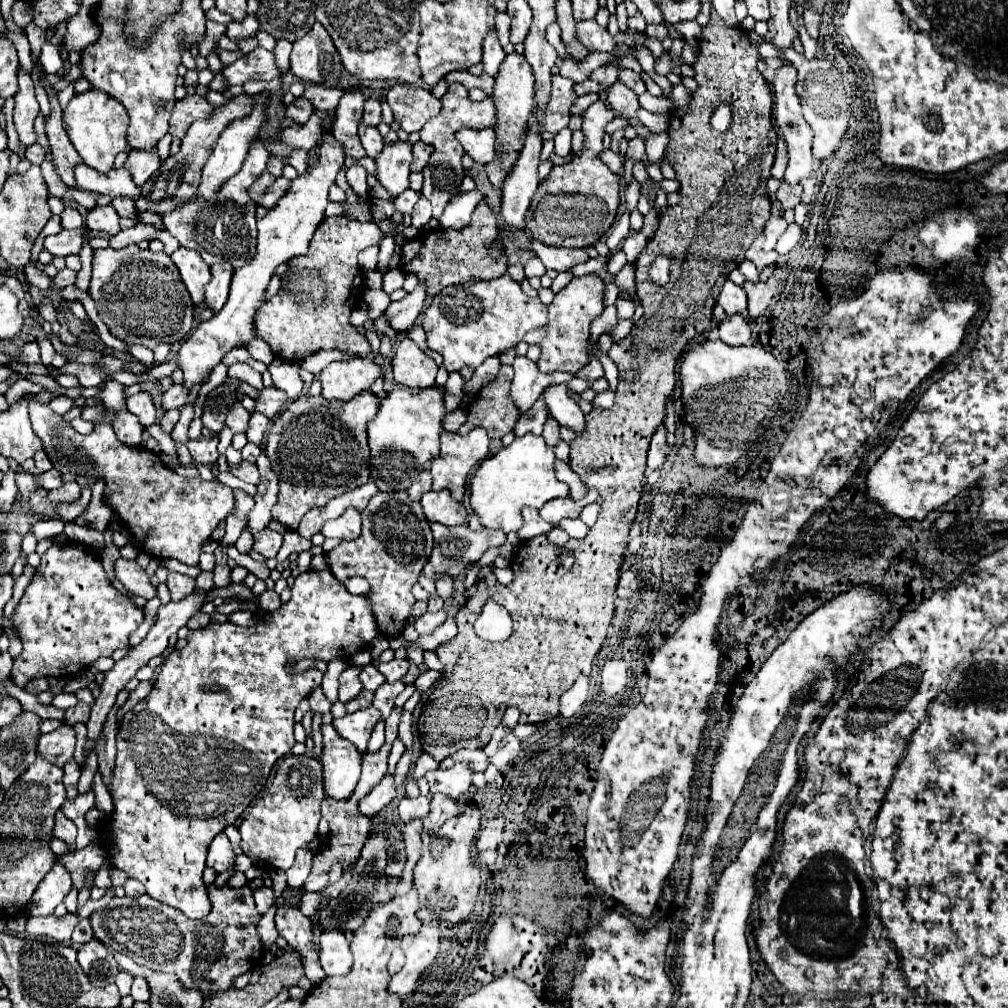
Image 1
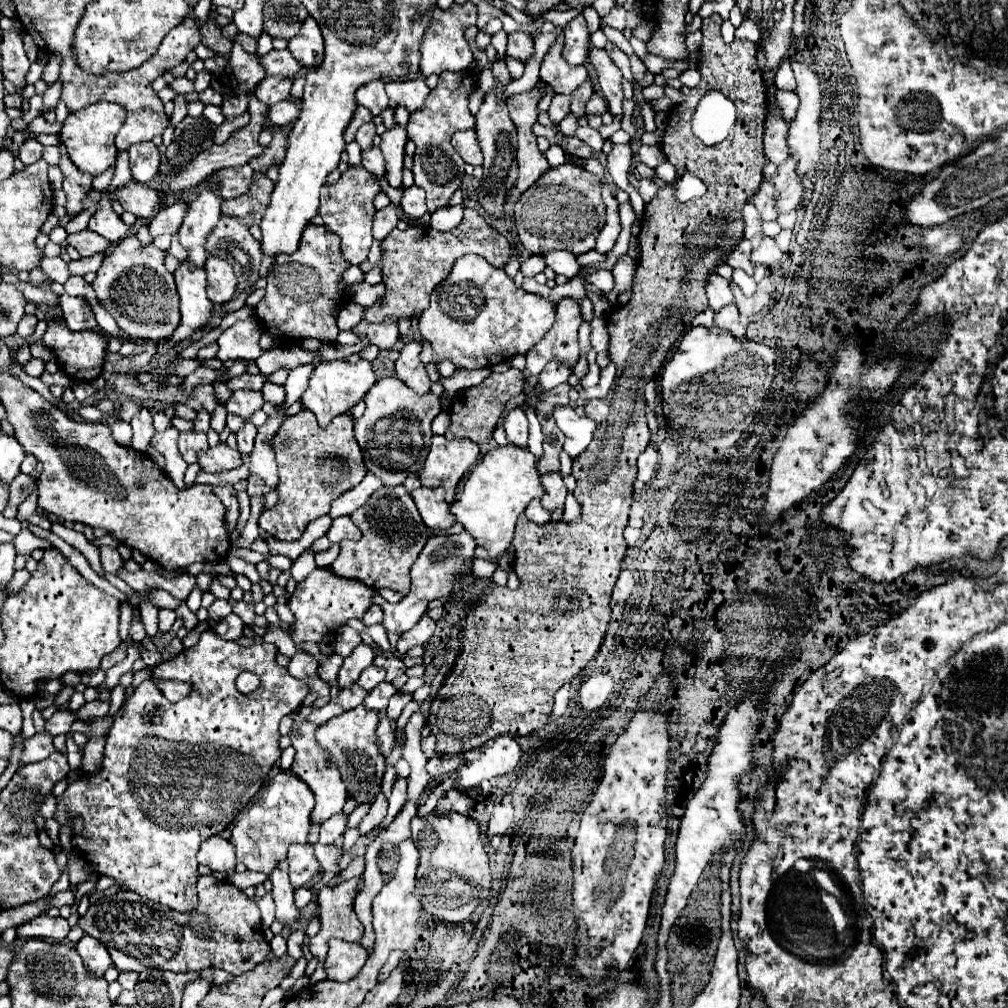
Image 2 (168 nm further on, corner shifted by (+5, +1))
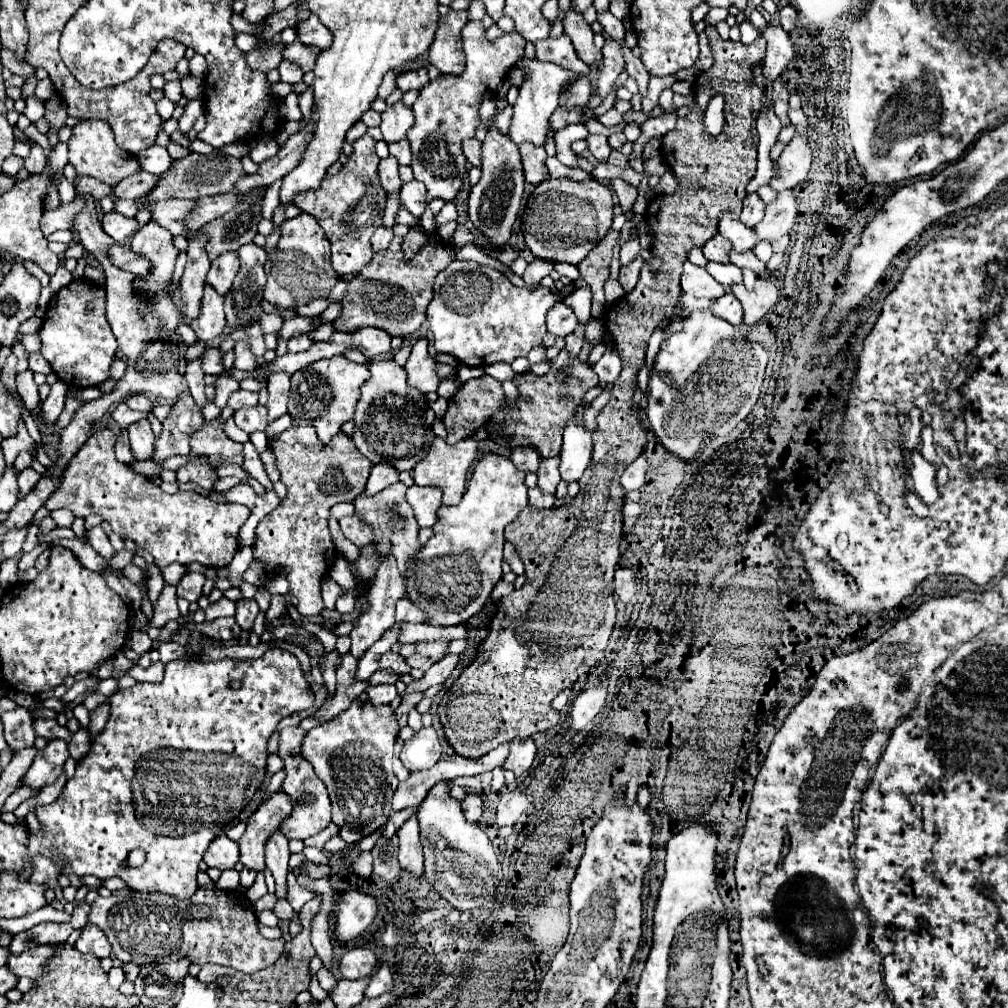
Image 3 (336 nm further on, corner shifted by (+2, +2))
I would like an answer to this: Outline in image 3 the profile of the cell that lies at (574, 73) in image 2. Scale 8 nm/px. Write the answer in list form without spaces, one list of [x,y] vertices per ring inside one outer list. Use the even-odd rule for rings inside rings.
[[[577,78],[575,82],[569,84],[569,88],[565,88],[561,92],[561,98],[559,98],[559,104],[561,106],[567,106],[567,108],[573,108],[573,106],[587,106],[591,98],[591,82],[589,78]]]

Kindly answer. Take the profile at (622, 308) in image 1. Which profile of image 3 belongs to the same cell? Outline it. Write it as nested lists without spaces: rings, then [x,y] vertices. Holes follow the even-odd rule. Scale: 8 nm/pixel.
[[[453,260],[435,280],[433,286],[435,294],[433,300],[427,306],[427,324],[433,334],[435,350],[443,354],[451,354],[455,360],[467,364],[467,366],[489,366],[495,362],[513,362],[519,356],[527,356],[531,348],[539,346],[545,336],[545,316],[547,312],[557,304],[563,302],[567,296],[575,292],[575,282],[567,284],[565,290],[527,290],[513,286],[505,274],[501,274],[495,268],[481,266],[477,262],[467,260]]]

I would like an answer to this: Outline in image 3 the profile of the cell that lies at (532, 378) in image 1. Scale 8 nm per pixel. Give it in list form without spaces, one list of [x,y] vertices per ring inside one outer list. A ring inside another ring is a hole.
[[[527,444],[527,446],[515,446],[515,448],[511,448],[511,462],[519,470],[523,470],[523,472],[537,472],[541,458],[539,458],[537,448],[531,446],[531,444]]]

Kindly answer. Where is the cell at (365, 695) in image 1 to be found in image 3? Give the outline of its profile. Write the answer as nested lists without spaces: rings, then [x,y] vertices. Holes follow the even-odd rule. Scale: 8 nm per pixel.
[[[345,654],[341,656],[341,662],[335,670],[337,674],[337,690],[333,694],[333,698],[329,702],[325,702],[313,716],[307,716],[301,720],[301,728],[305,730],[311,730],[327,720],[331,720],[333,716],[339,716],[341,712],[345,712],[351,702],[367,690],[367,682],[361,682],[355,678],[355,672],[357,672],[357,660],[353,660],[353,656]]]

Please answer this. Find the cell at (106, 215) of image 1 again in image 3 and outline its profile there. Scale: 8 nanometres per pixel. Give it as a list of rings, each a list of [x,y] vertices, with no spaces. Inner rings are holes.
[[[115,210],[103,214],[101,226],[103,226],[103,230],[105,230],[117,244],[123,244],[127,238],[131,238],[131,236],[139,230],[139,226],[137,226],[137,222],[135,222],[133,218],[125,218],[123,214],[119,214],[119,212],[115,212]]]

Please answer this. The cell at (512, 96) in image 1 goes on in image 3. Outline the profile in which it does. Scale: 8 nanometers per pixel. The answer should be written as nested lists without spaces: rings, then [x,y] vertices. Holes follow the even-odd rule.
[[[493,120],[487,130],[487,136],[483,140],[483,166],[481,166],[483,176],[471,188],[469,204],[467,204],[469,220],[495,246],[507,244],[507,240],[511,236],[513,222],[519,212],[519,202],[521,202],[521,194],[523,194],[523,186],[525,186],[523,168],[521,168],[521,154],[519,154],[517,144],[509,138],[511,138],[509,134],[501,134],[497,130],[495,120]]]

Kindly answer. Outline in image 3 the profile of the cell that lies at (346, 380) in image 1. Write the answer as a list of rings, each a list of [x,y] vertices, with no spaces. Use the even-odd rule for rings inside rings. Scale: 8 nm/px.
[[[335,356],[329,360],[317,360],[295,372],[291,376],[291,396],[289,396],[289,414],[295,424],[309,424],[317,430],[321,442],[329,442],[339,430],[341,424],[353,418],[355,406],[359,402],[359,388],[369,380],[371,372],[365,364],[349,362],[345,356]]]

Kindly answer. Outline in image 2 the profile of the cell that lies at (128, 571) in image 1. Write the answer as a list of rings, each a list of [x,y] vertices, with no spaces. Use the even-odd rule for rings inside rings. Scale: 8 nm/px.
[[[100,545],[100,563],[102,563],[104,571],[108,571],[108,573],[116,573],[118,569],[124,567],[124,561],[122,561],[120,553],[116,551],[116,547],[106,547],[106,545]]]

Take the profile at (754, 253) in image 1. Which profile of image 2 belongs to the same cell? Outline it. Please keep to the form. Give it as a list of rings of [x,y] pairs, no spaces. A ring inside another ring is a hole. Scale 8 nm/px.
[[[742,239],[742,241],[732,249],[732,253],[728,255],[726,265],[730,265],[730,267],[740,267],[740,269],[746,271],[748,275],[752,275],[754,265],[750,263],[750,251],[752,251],[752,245],[750,245],[746,239]]]

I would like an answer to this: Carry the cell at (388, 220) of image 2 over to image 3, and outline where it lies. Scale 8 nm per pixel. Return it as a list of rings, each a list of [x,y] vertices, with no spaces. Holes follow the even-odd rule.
[[[383,224],[377,226],[377,232],[373,234],[373,240],[371,240],[373,250],[385,250],[385,248],[389,246],[391,238],[393,238],[393,230],[391,230],[391,228],[387,228],[387,226],[383,226]]]

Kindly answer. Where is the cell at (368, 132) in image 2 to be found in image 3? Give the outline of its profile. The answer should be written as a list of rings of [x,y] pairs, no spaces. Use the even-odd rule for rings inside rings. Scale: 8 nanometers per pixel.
[[[369,134],[361,136],[353,144],[353,154],[337,176],[325,176],[317,192],[305,192],[303,196],[297,196],[297,200],[293,200],[295,206],[315,216],[319,226],[325,230],[331,242],[331,266],[339,276],[359,272],[365,264],[369,264],[373,256],[371,236],[383,220],[387,192],[385,188],[381,188],[377,176],[379,156],[375,154],[373,144],[375,140]]]

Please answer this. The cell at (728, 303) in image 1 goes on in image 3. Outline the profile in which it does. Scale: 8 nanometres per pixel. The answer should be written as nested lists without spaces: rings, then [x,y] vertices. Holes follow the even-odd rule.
[[[689,260],[683,266],[681,288],[683,288],[683,292],[689,292],[697,298],[709,298],[709,300],[717,300],[719,296],[727,294],[725,286],[721,282],[717,282],[707,270],[691,264]]]

